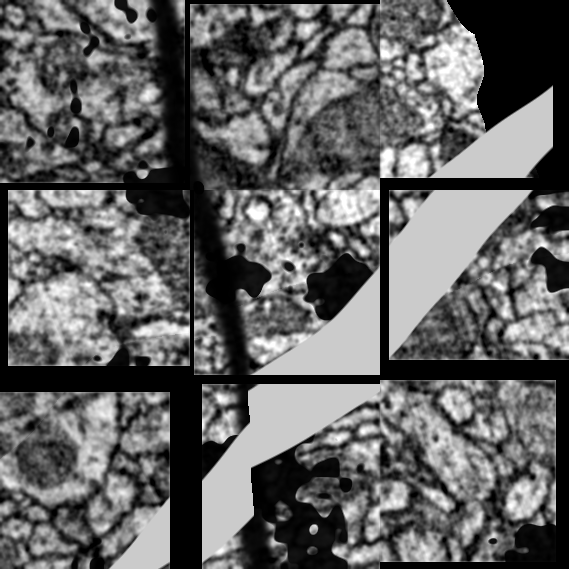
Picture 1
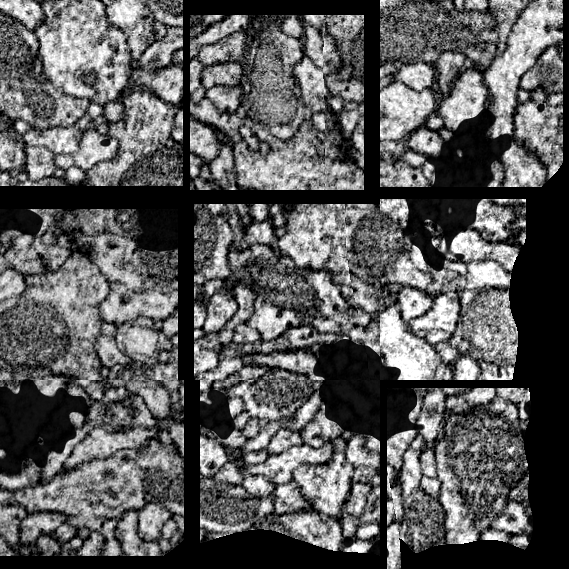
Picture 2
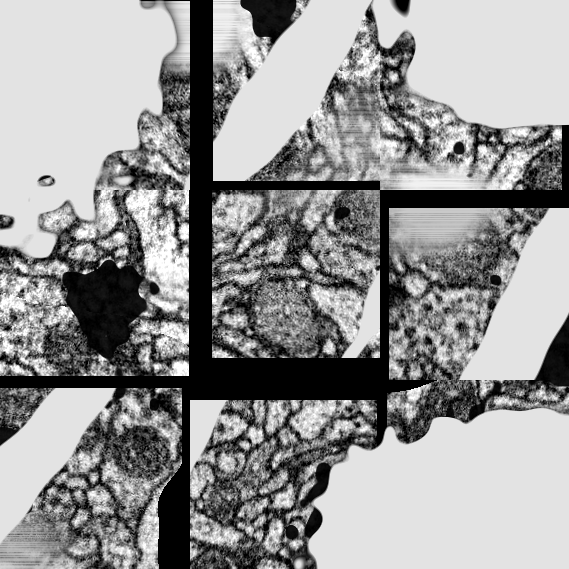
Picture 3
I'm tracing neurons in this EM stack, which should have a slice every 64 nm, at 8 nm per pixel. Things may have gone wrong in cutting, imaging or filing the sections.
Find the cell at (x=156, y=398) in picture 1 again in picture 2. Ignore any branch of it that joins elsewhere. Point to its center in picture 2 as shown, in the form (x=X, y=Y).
(x=109, y=354)

